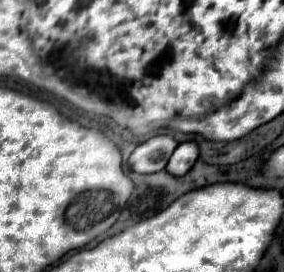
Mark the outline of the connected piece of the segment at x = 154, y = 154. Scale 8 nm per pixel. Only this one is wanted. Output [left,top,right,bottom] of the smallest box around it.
[129,136,177,174]

